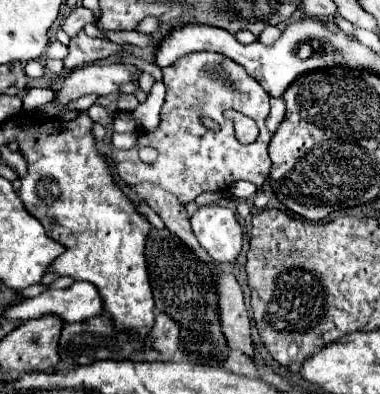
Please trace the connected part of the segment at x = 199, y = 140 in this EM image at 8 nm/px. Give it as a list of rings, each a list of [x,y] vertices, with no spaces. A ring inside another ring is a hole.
[[[191,52],[179,58],[175,64],[163,68],[163,80],[167,86],[167,100],[161,110],[159,130],[153,134],[141,132],[139,144],[131,150],[113,150],[119,176],[127,184],[157,184],[165,192],[177,196],[181,204],[193,202],[201,192],[225,192],[239,180],[249,180],[261,188],[271,172],[267,146],[273,136],[263,126],[269,114],[269,96],[267,92],[263,92],[261,84],[255,78],[247,76],[243,66],[213,52]],[[229,108],[257,122],[259,136],[253,144],[243,146],[233,136],[231,126],[221,126],[221,122],[225,122],[223,112]],[[203,118],[213,118],[221,126],[221,130],[209,130],[201,122]],[[139,146],[155,148],[159,152],[159,158],[151,164],[141,162],[137,154]]]

